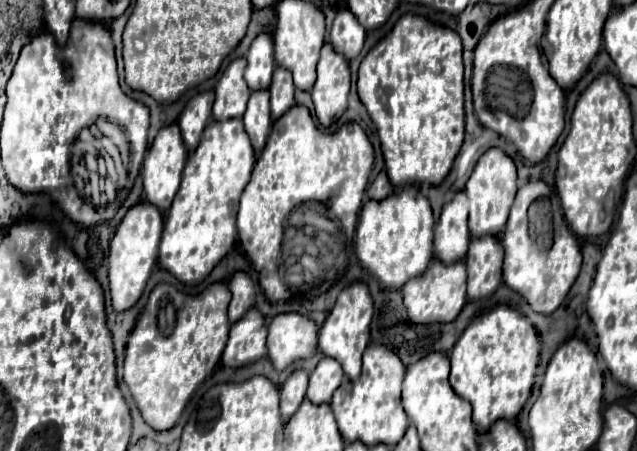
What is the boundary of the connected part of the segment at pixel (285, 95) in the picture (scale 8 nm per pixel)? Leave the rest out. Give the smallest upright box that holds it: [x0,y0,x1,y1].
[271,66,295,120]

